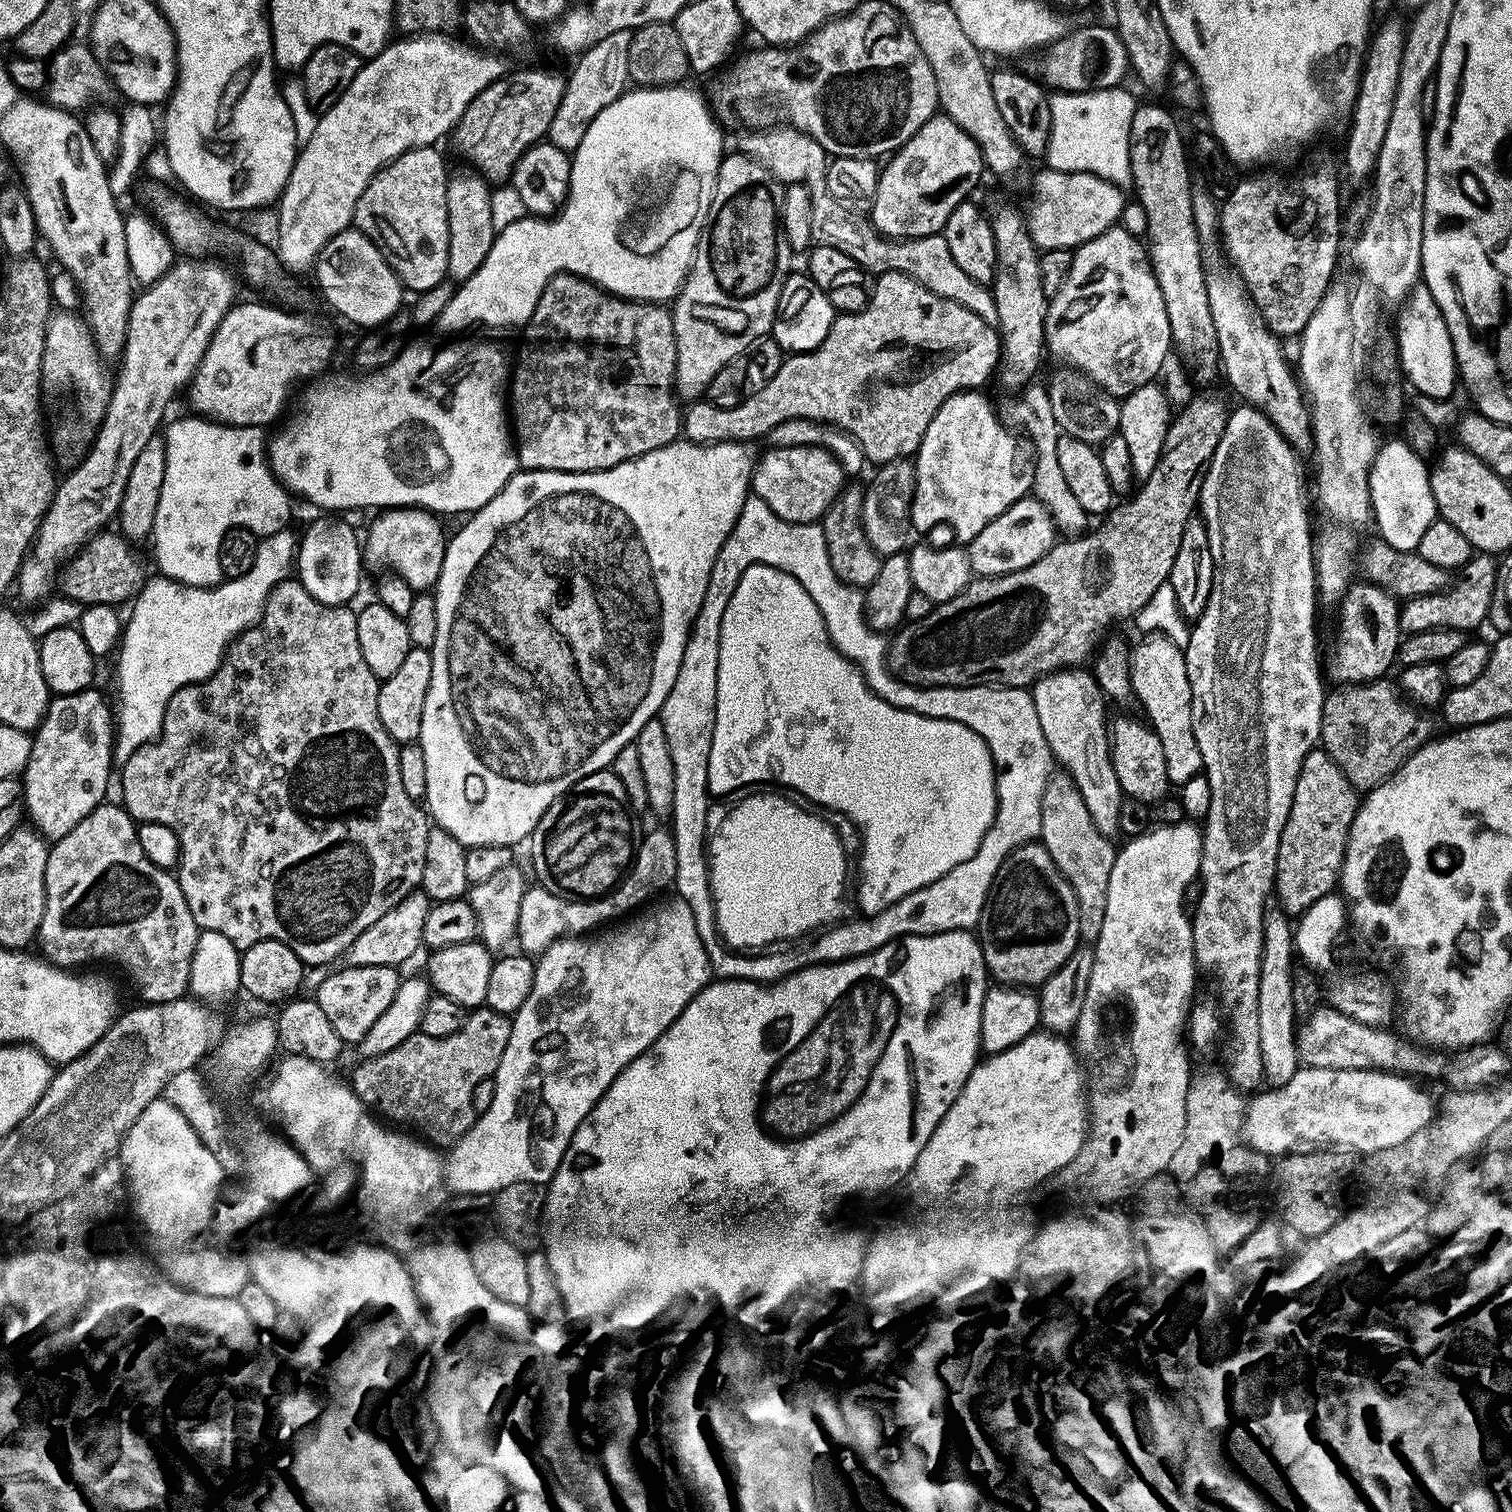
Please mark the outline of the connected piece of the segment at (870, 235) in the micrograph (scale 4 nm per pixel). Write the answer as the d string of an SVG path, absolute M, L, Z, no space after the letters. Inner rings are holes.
M791 126L783 127L772 128L769 132L753 131L753 136L748 136L741 142L739 151L770 170L772 177L781 184L804 184L808 188L812 195L812 239L817 245L842 250L842 254L854 258L854 262L858 262L858 266L862 266L865 272L877 277L891 272L909 276L914 282L926 286L930 294L938 294L938 298L946 298L950 302L958 302L958 306L966 306L966 310L978 314L982 322L999 329L998 306L991 287L979 284L958 266L958 262L950 254L949 243L942 234L917 240L882 238L871 219L864 217L863 220L862 217L847 212L845 205L831 196L827 188L830 167L827 150L807 132Z

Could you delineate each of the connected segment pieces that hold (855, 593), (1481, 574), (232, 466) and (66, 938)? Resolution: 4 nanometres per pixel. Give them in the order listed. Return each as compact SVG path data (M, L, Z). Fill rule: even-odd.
M757 499L751 501L750 507L744 507L712 571L706 602L692 625L692 635L688 637L686 654L682 658L682 670L678 674L678 682L674 682L670 698L666 698L662 719L666 726L666 742L670 742L670 754L674 754L676 775L674 835L678 850L678 874L675 887L680 888L679 899L685 900L690 910L694 910L696 925L708 951L713 973L725 980L755 980L761 984L783 980L789 975L788 956L795 952L809 956L812 962L825 958L839 962L849 959L854 952L850 945L840 944L832 930L823 933L825 936L821 944L812 938L807 942L793 940L765 948L738 947L731 944L729 932L724 932L724 924L720 924L720 900L716 900L716 840L720 840L724 822L736 816L738 806L712 806L706 820L704 776L712 770L712 752L716 752L716 724L720 724L720 663L724 652L724 624L728 624L730 601L736 597L736 592L740 592L744 576L748 576L752 568L768 568L768 572L772 572L772 566L780 568L781 574L798 583L801 591L812 600L816 616L822 618L821 624L826 629L825 636L829 636L838 654L847 660L852 656L883 656L887 660L890 647L889 641L868 625L865 593L844 584L834 572L828 534L820 524L791 524L779 520L766 502Z
M1480 554L1471 559L1463 569L1464 577L1457 579L1447 590L1433 596L1418 596L1403 605L1400 613L1401 633L1413 636L1426 630L1458 630L1469 634L1475 628L1489 623L1488 615L1494 602L1494 590L1500 577L1497 557L1492 554ZM1460 580L1460 581L1459 581Z
M189 417L170 422L164 434L167 468L152 543L163 577L191 588L216 588L226 578L221 569L221 546L228 537L234 531L243 530L261 540L287 531L291 527L293 501L268 462L268 438L263 429L226 427L203 417Z
M112 803L101 804L86 822L51 845L46 866L46 914L38 944L44 947L43 959L65 970L80 970L83 964L117 964L145 1005L178 1002L192 987L192 967L202 933L186 906L179 879L146 858L137 821L119 803Z

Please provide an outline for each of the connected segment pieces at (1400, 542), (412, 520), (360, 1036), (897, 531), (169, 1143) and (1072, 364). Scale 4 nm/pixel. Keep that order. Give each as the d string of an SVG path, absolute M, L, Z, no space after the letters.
M1409 453L1398 462L1398 468L1384 468L1378 462L1371 470L1370 492L1375 524L1378 524L1379 537L1397 552L1411 555L1419 551L1421 542L1433 524L1439 519L1437 503L1434 500L1431 469L1427 461L1417 454Z
M398 508L384 510L372 524L368 540L363 545L365 565L372 568L388 568L389 573L401 576L418 594L435 589L440 581L442 566L448 549L449 533L444 533L441 517L425 512L422 508Z
M366 966L365 968L341 967L341 972L325 975L320 988L315 989L314 999L322 1006L326 1018L338 1032L345 1045L358 1046L374 1030L378 1018L394 1006L394 998L402 983L401 973L386 966Z
M911 459L895 460L883 465L877 472L880 473L873 478L872 485L867 485L864 494L864 533L880 557L899 556L909 547L908 535L914 532L912 503L916 497L916 465Z
M161 1098L153 1102L146 1110L146 1114L142 1114L142 1118L138 1118L138 1122L130 1130L130 1134L124 1139L124 1147L118 1153L118 1159L124 1166L124 1175L127 1183L130 1185L130 1196L134 1201L134 1208L140 1211L140 1216L144 1219L144 1224L148 1227L150 1235L156 1239L156 1244L160 1247L160 1252L164 1257L159 1257L158 1264L165 1276L169 1276L178 1287L184 1289L185 1292L197 1292L203 1296L210 1298L236 1298L241 1294L240 1291L247 1289L254 1280L254 1264L244 1253L244 1231L248 1228L248 1220L244 1217L244 1212L236 1204L224 1200L224 1180L226 1181L226 1173L222 1170L222 1162L218 1162L218 1158L214 1158L214 1154L210 1154L210 1150L206 1150L206 1146L202 1142L202 1138L198 1138L198 1134L194 1130L194 1126L190 1122L186 1122L186 1118L182 1118L182 1114L178 1110L174 1110L174 1106L170 1106L168 1101Z
M1115 226L1096 240L1081 246L1075 251L1073 257L1075 258L1064 284L1049 301L1045 322L1047 349L1051 355L1054 354L1058 359L1062 360L1064 362L1062 363L1063 365L1087 375L1091 381L1105 389L1107 393L1117 400L1125 400L1138 391L1138 389L1153 383L1158 378L1156 376L1161 372L1168 360L1169 354L1172 354L1174 350L1170 318L1169 314L1166 313L1166 304L1165 299L1162 298L1161 288L1158 286L1154 270L1152 270L1149 263L1146 263L1148 254L1145 247L1143 250L1141 244L1128 231L1122 229L1122 226Z

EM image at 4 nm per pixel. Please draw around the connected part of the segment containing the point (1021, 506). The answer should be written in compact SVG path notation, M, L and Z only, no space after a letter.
M1025 498L1018 501L1002 518L990 522L972 544L967 545L966 551L972 571L980 578L997 578L996 576L1015 577L1018 570L1026 570L1034 566L1058 543L1058 529L1047 507L1035 498Z

